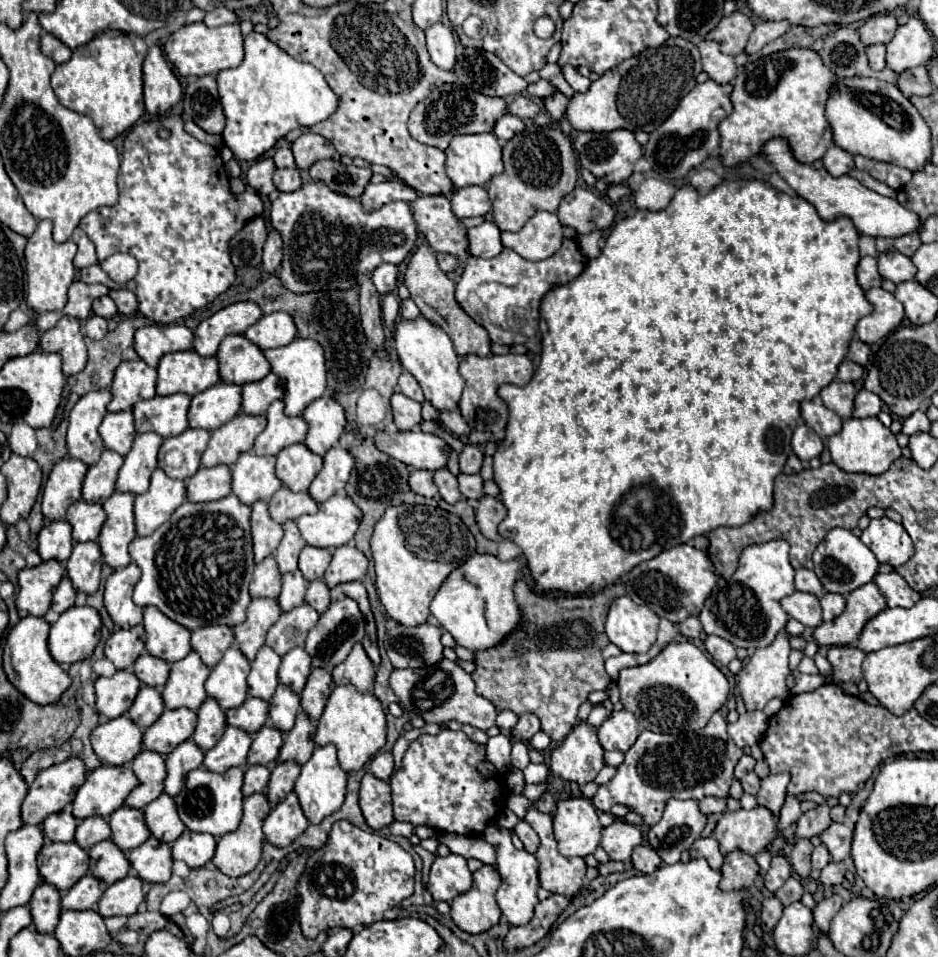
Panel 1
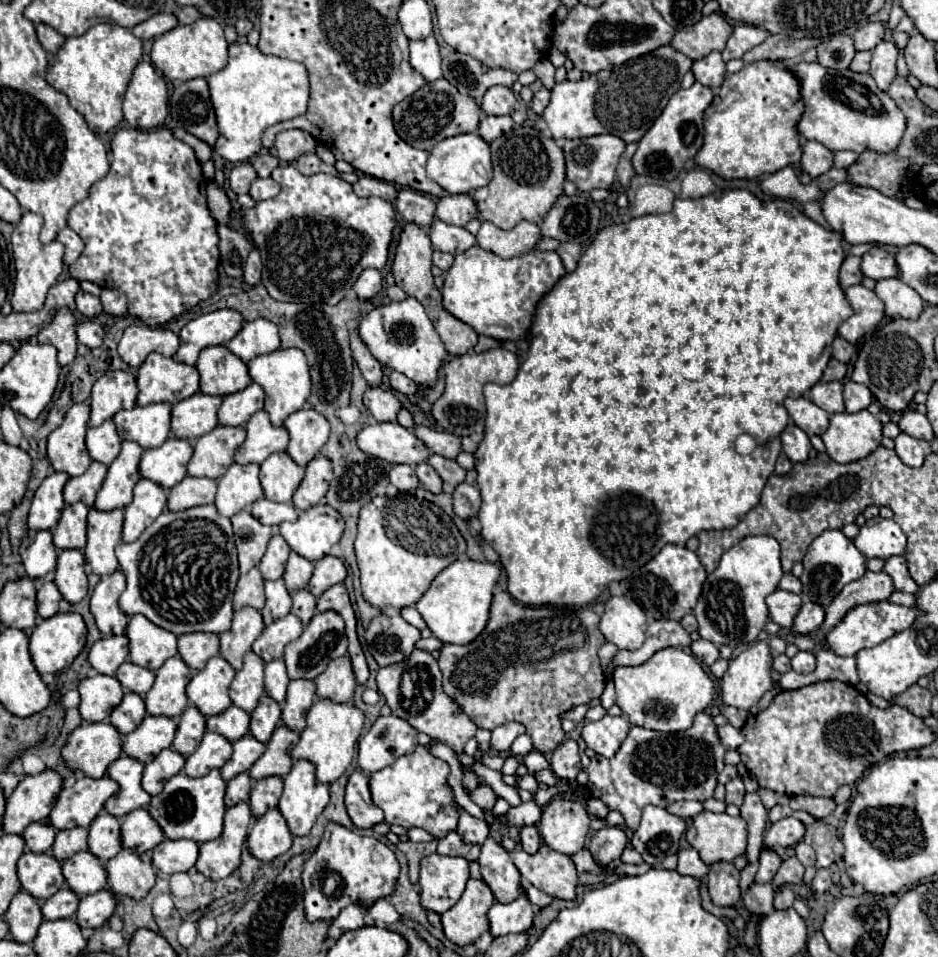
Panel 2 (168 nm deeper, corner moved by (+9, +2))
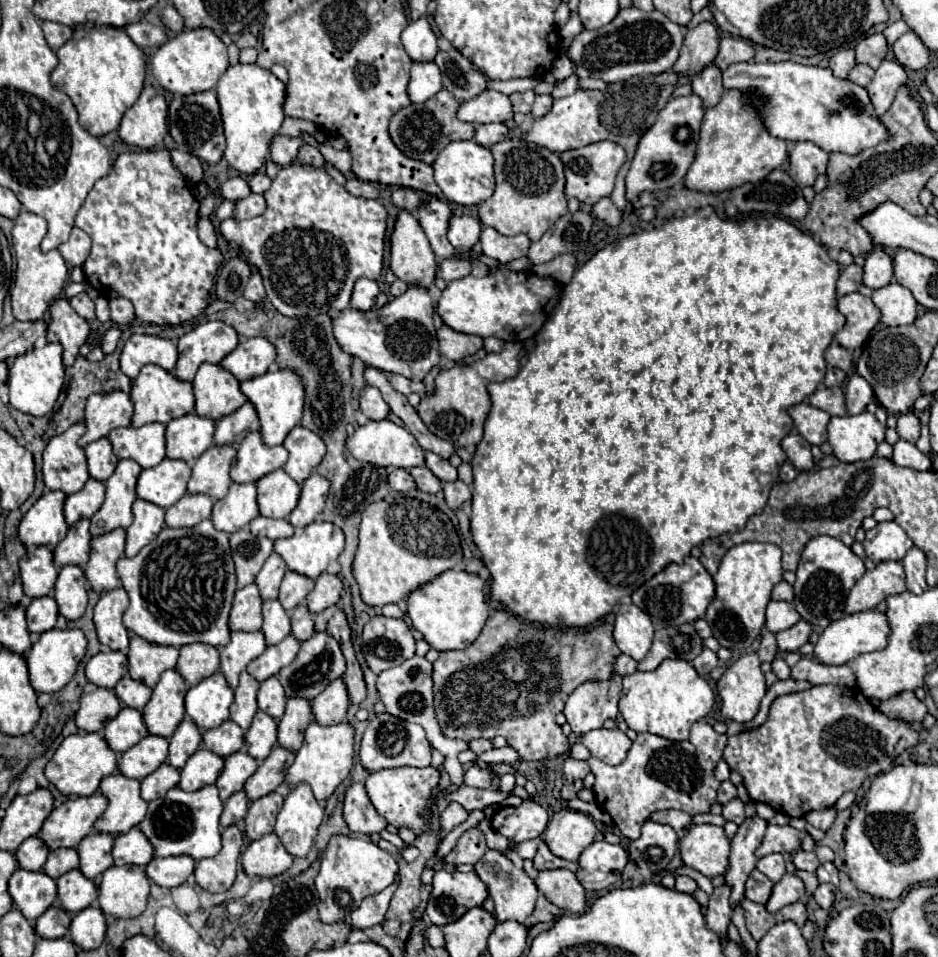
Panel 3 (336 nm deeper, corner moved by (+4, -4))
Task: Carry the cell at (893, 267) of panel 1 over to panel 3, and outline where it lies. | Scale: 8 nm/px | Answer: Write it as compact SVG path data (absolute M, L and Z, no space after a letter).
M874 248L864 264L864 284L872 290L892 282L892 260L882 248Z

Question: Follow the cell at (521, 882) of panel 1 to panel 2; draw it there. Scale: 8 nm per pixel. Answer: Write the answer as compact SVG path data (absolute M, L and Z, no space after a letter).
M521 888L519 896L509 902L509 904L499 904L495 900L495 904L489 908L487 912L489 916L489 924L491 924L491 934L493 936L503 936L503 934L517 934L527 930L533 924L533 906L525 894L525 890Z

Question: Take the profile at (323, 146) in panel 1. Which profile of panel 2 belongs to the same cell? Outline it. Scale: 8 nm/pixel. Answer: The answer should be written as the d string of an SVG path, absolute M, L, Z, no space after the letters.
M285 130L277 134L275 148L277 148L277 156L283 162L295 162L303 154L313 154L317 142L311 134L303 130Z

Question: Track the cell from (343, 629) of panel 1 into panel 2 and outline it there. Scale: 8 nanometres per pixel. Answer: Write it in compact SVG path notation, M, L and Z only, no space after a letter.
M327 610L327 612L317 612L311 618L311 622L305 626L303 634L297 640L293 640L291 644L287 644L283 660L287 664L287 674L291 680L295 680L295 678L313 680L327 668L327 664L333 658L339 658L345 654L347 654L347 634L345 634L343 618L335 610Z

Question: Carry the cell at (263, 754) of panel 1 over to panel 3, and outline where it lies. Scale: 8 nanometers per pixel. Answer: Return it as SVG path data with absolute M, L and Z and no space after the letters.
M236 752L224 758L224 770L216 780L216 788L220 792L220 800L226 802L234 792L242 790L244 782L256 772L256 760L246 752Z

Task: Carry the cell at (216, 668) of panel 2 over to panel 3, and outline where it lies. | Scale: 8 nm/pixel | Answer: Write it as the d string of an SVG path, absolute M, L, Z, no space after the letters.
M216 672L186 692L186 714L198 728L210 730L228 720L232 702L234 692L226 684L226 678Z

